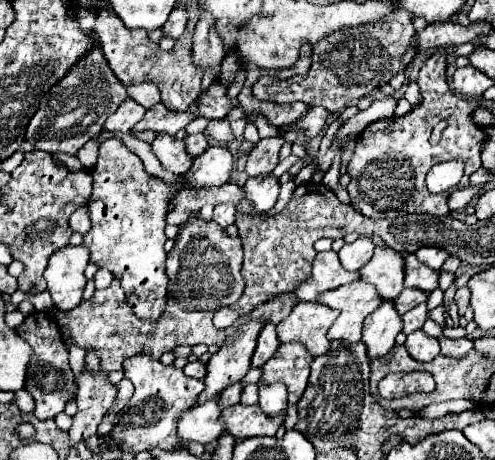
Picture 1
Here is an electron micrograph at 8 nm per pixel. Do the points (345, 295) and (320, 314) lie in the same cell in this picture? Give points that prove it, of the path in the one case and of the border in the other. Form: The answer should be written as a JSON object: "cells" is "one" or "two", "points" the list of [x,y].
{"cells":"two","points":[[316,302],[328,305],[331,309],[339,310],[337,320],[329,327],[326,334],[330,342]]}

